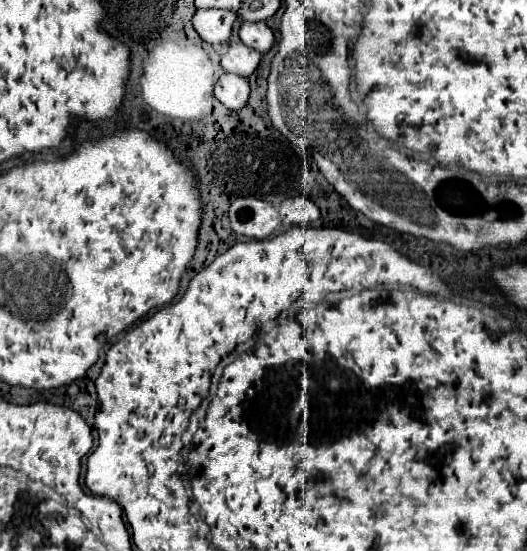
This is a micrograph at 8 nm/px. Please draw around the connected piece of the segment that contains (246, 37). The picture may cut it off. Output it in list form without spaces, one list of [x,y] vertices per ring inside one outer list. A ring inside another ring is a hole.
[[[243,22],[239,28],[239,38],[245,46],[249,46],[261,54],[269,52],[275,42],[273,32],[269,30],[269,26],[265,26],[265,22],[255,22],[255,24]]]

